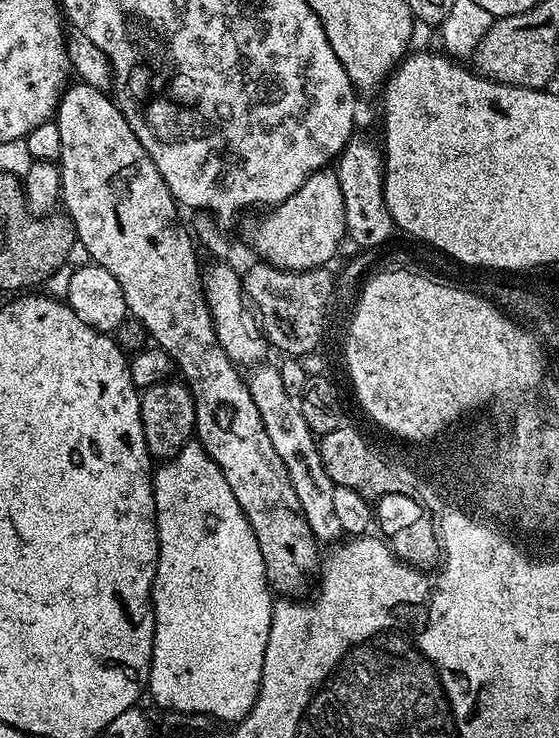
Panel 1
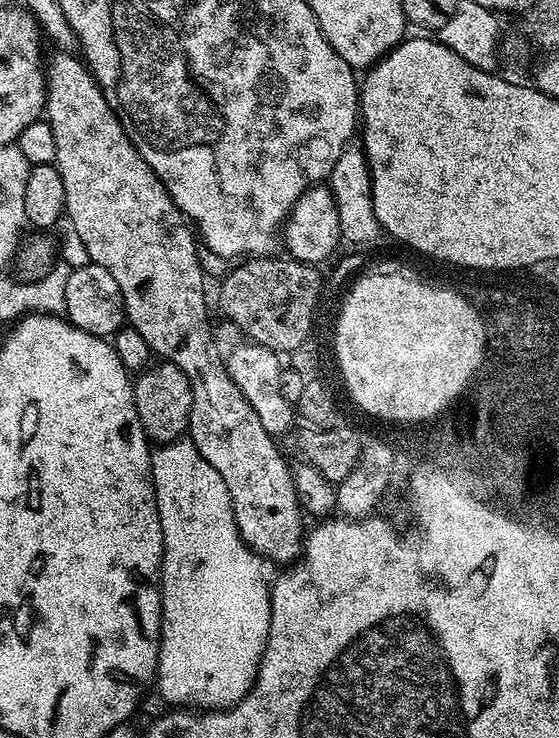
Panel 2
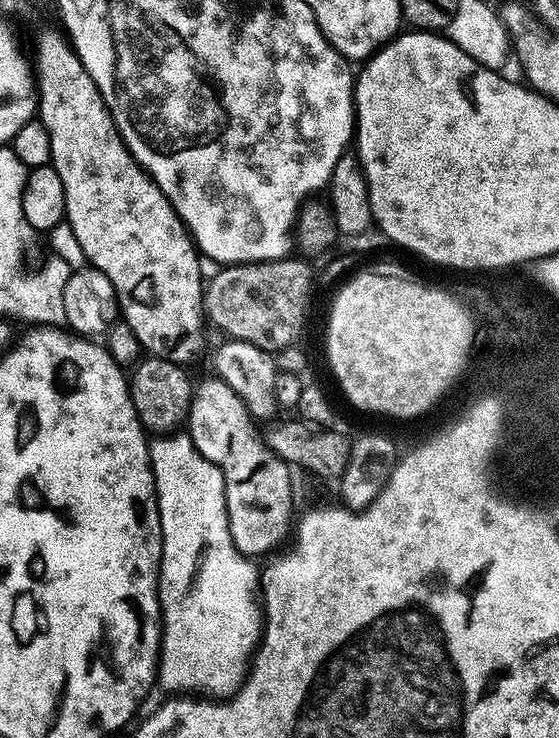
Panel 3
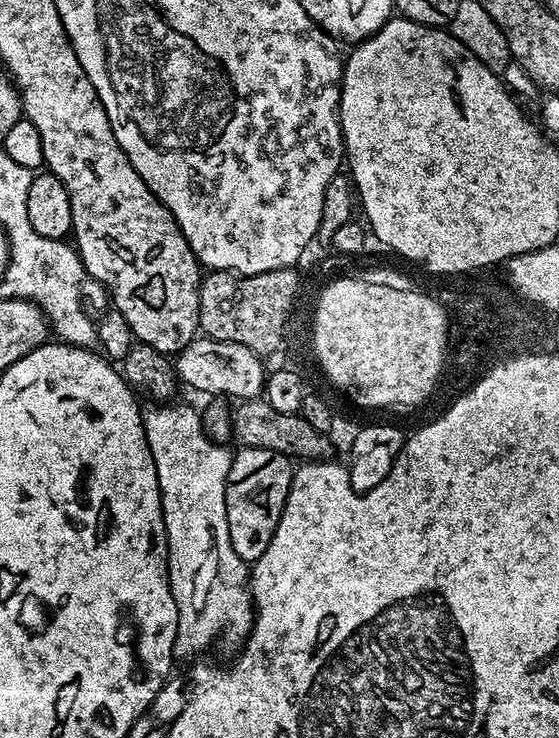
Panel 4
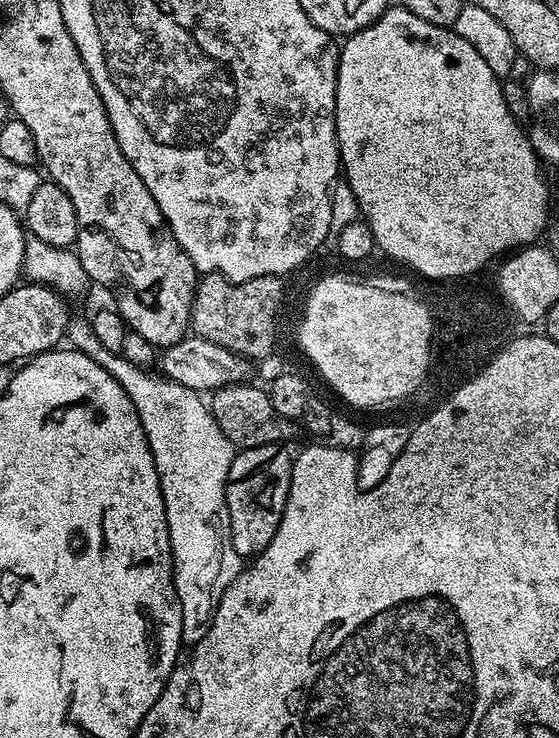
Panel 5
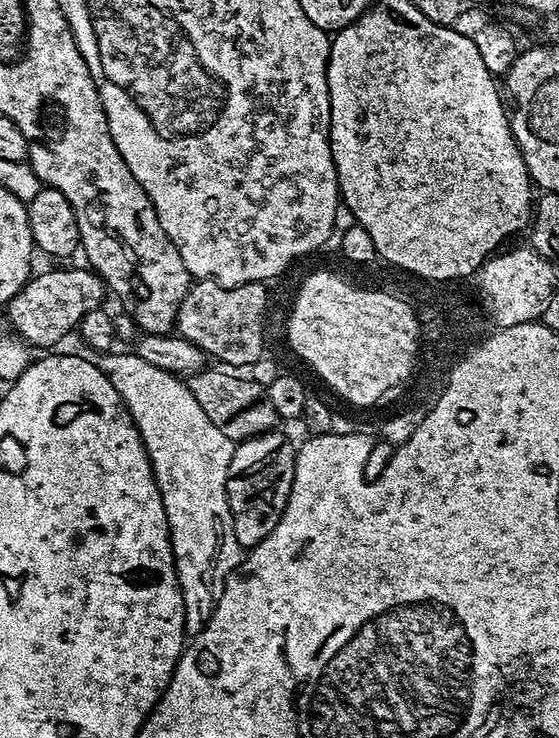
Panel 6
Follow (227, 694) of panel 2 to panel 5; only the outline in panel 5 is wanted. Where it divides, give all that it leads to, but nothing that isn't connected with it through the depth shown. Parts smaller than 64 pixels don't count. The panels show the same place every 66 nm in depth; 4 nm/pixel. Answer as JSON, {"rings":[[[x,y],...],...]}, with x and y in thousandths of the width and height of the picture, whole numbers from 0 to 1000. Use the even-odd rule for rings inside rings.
{"rings":[[[179,477],[175,496],[182,496],[182,501],[190,501],[190,507],[204,512],[204,518],[222,524],[233,545],[240,545],[240,556],[247,556],[247,566],[275,615],[275,631],[286,649],[308,741],[308,786],[315,790],[315,804],[322,812],[329,854],[336,859],[363,858],[386,827],[386,818],[415,791],[415,785],[426,779],[433,764],[431,755],[415,743],[411,702],[401,668],[424,608],[415,606],[411,593],[397,588],[390,572],[379,565],[377,551],[367,543],[365,547],[358,543],[363,542],[360,533],[315,520],[277,503],[240,496],[240,491],[225,491],[225,485],[211,477]]]}

